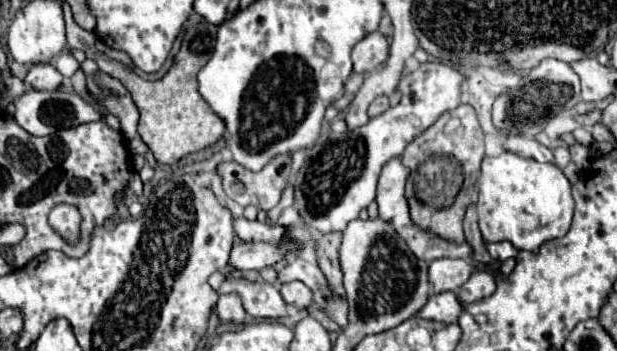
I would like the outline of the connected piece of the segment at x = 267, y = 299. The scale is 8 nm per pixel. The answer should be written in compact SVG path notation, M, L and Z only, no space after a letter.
M225 280L219 288L219 294L229 294L229 292L237 292L241 294L243 306L247 310L247 314L255 316L255 318L283 318L289 316L287 310L287 302L283 300L281 292L271 286L271 284L251 284L247 280Z

